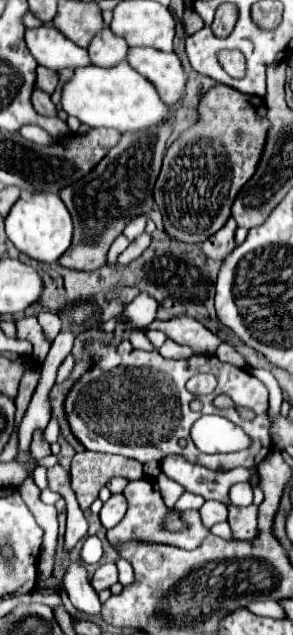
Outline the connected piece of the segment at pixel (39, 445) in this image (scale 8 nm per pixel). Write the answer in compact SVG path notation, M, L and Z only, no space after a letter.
M37 431L37 433L33 435L33 443L31 443L29 453L31 453L33 459L43 459L43 457L51 455L51 451L49 451L49 443L43 441L43 431Z

